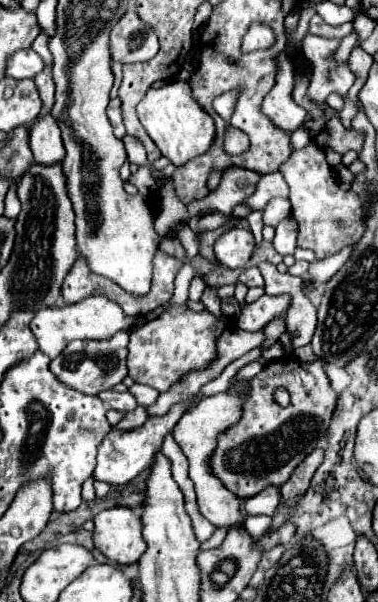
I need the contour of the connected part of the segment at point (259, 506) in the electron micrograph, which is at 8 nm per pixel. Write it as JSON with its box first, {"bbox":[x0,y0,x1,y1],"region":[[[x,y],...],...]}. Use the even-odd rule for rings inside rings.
{"bbox":[246,485,282,515],"region":[[[270,485],[246,501],[246,513],[248,515],[274,515],[276,507],[280,505],[280,499],[282,499],[280,487]]]}

